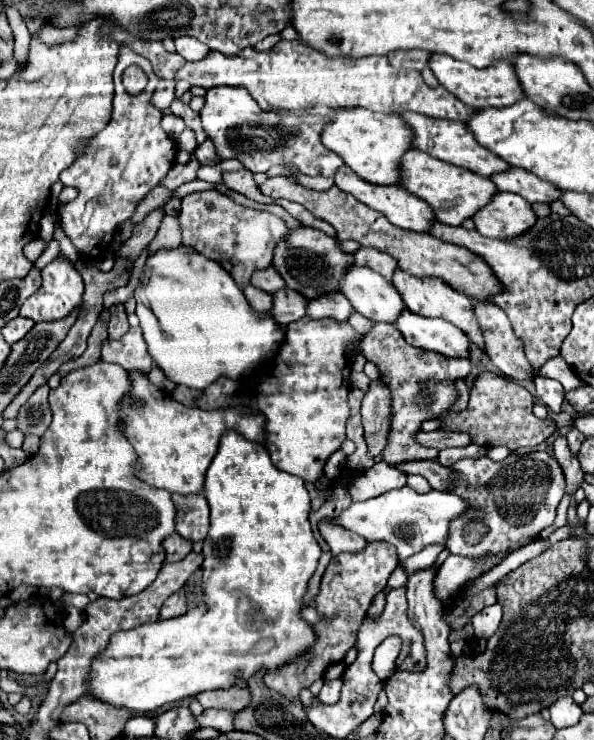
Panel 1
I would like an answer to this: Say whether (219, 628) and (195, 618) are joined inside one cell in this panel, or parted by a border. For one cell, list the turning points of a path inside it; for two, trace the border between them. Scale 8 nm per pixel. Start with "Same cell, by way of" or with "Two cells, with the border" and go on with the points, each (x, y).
Same cell, by way of (220, 631), (196, 635)

